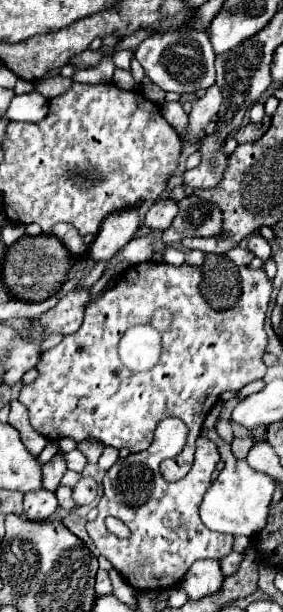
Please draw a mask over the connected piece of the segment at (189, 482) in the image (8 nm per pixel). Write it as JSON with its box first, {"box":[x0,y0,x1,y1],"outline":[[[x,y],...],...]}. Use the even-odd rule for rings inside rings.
{"box":[87,436,233,590],"outline":[[[199,436],[197,438],[195,464],[193,464],[191,472],[177,482],[163,480],[163,476],[159,472],[159,464],[157,464],[155,444],[153,444],[151,452],[145,450],[145,452],[139,452],[139,454],[129,454],[127,458],[119,458],[109,468],[109,472],[103,478],[103,498],[97,504],[99,516],[93,522],[87,522],[87,532],[89,532],[91,540],[95,542],[99,554],[105,556],[115,566],[115,570],[125,576],[125,580],[133,588],[137,588],[137,590],[169,588],[169,586],[181,582],[181,578],[185,576],[185,572],[189,570],[189,566],[193,562],[203,560],[203,558],[217,558],[219,560],[233,550],[233,536],[231,534],[219,534],[219,532],[207,530],[207,526],[203,526],[203,522],[199,518],[199,504],[205,496],[205,490],[211,486],[211,474],[213,474],[219,460],[221,460],[221,456],[219,456],[217,444],[213,440],[205,438],[205,436]],[[107,516],[115,516],[115,518],[123,520],[131,528],[131,538],[119,540],[117,536],[113,536],[105,528]]]}

